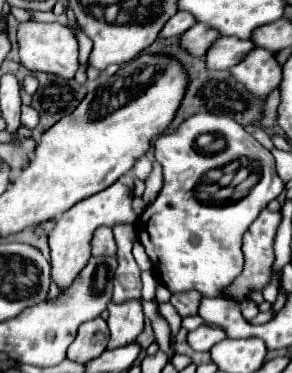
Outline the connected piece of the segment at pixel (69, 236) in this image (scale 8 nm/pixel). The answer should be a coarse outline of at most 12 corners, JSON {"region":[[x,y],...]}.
{"region":[[134,175],[76,203],[48,237],[52,279],[70,285],[98,227],[136,221]]}

